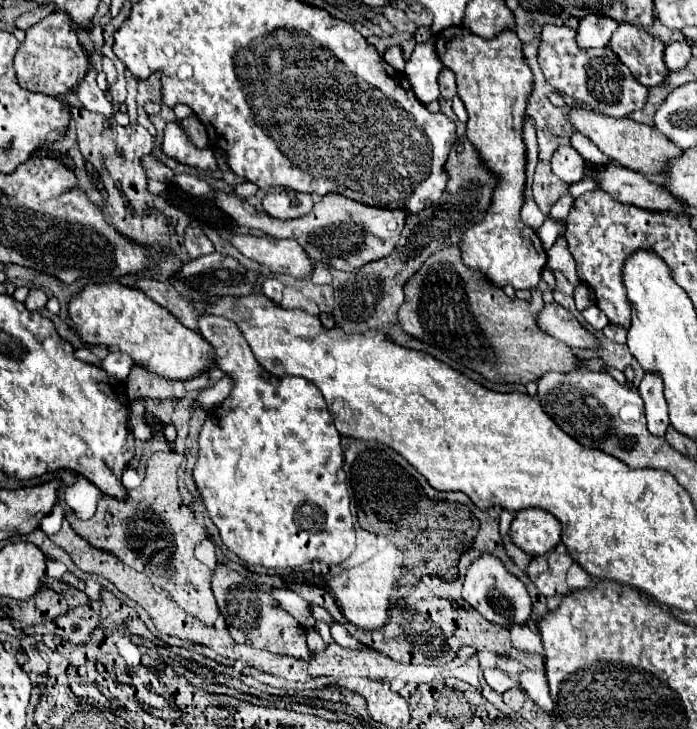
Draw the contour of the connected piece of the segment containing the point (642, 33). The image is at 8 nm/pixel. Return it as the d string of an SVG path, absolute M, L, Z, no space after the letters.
M620 24L608 46L646 88L662 84L670 74L664 64L664 44L658 38L652 38L644 28Z

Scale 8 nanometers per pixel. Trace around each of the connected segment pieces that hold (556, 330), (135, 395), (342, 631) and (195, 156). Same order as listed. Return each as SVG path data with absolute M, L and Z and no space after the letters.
M546 304L544 310L538 316L538 324L544 332L548 332L550 336L554 336L556 340L568 344L570 348L590 348L596 350L598 338L594 334L590 334L584 326L580 326L580 322L560 304Z
M134 366L134 370L126 380L126 394L130 400L140 400L140 398L182 400L184 396L204 388L208 388L208 372L202 372L200 376L194 376L192 380L182 382L182 380L164 380L164 376L156 376L146 368Z
M338 622L332 623L329 628L336 643L342 647L348 648L350 650L357 650L364 647L363 644L350 636L346 629Z
M172 122L166 126L164 130L164 138L162 138L162 152L170 158L176 158L178 162L192 166L192 168L200 168L200 170L218 170L218 162L214 158L212 152L208 150L200 150L196 148L188 136L182 132L180 124Z

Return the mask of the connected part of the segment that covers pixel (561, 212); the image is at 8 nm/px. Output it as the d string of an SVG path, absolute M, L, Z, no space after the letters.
M568 194L562 196L562 198L554 204L554 208L550 210L550 216L558 216L560 220L566 220L572 204L574 204L574 196L568 196Z

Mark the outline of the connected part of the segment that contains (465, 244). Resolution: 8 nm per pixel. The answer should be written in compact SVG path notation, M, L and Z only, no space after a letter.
M446 28L436 36L436 50L442 64L456 74L458 94L468 112L468 138L478 146L480 158L500 180L484 220L462 234L462 260L466 266L484 272L500 288L510 284L516 290L532 290L538 286L546 266L546 250L536 232L520 220L526 182L522 122L532 90L532 72L524 62L522 42L512 30L484 40L464 28Z

